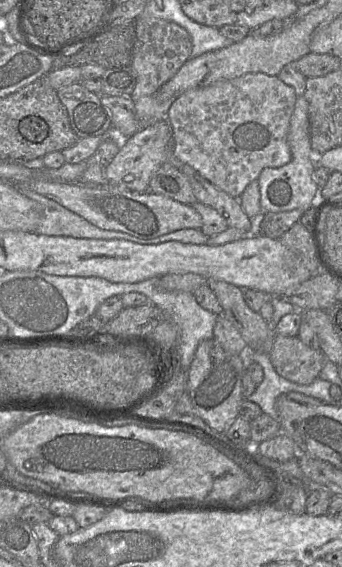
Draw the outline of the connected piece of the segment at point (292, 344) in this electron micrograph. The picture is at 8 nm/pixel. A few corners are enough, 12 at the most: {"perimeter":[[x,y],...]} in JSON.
{"perimeter":[[275,335],[275,371],[311,384],[325,362],[320,349],[298,336]]}

